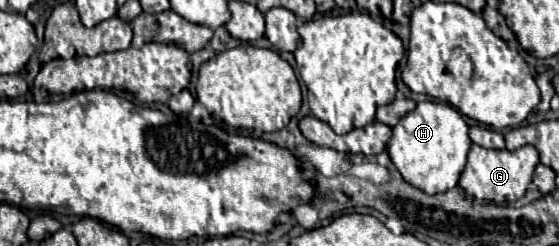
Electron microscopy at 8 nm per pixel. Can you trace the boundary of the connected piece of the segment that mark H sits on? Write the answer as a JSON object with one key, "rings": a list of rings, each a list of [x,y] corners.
{"rings":[[[422,101],[394,127],[388,153],[392,163],[410,185],[434,195],[444,193],[458,183],[470,145],[472,141],[468,137],[468,125],[456,109],[446,103]]]}

